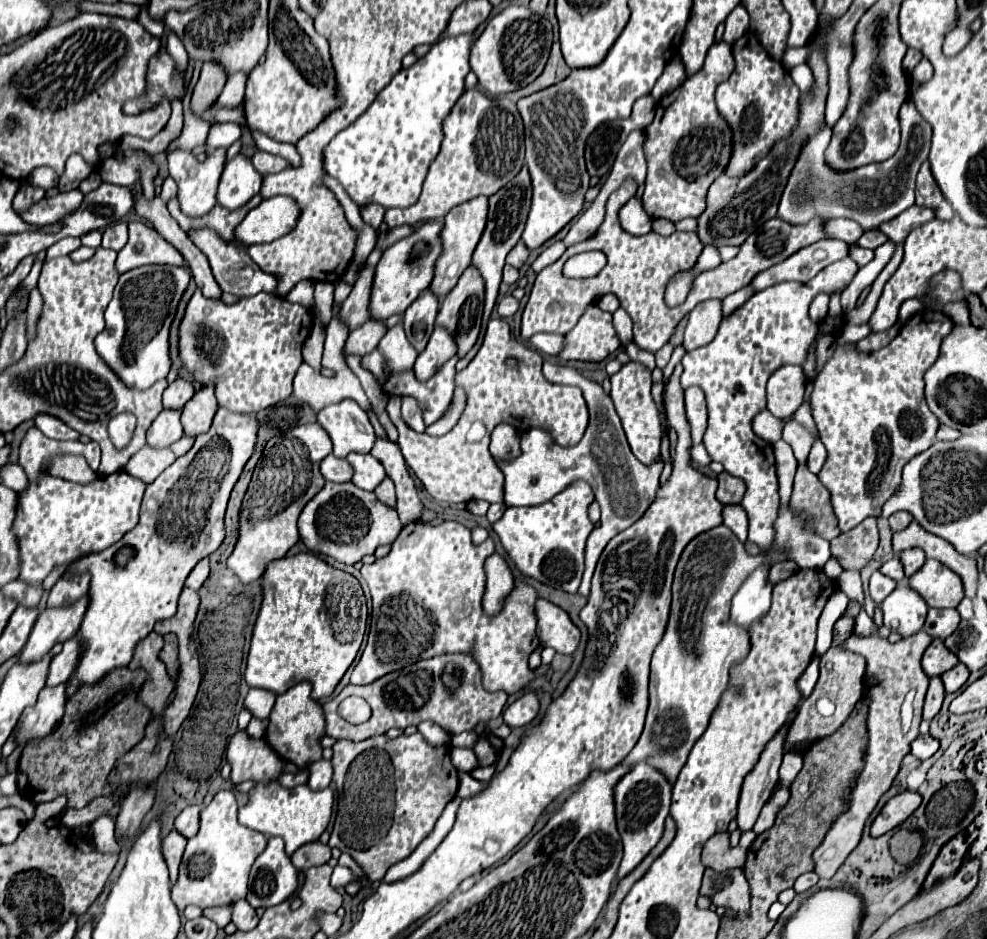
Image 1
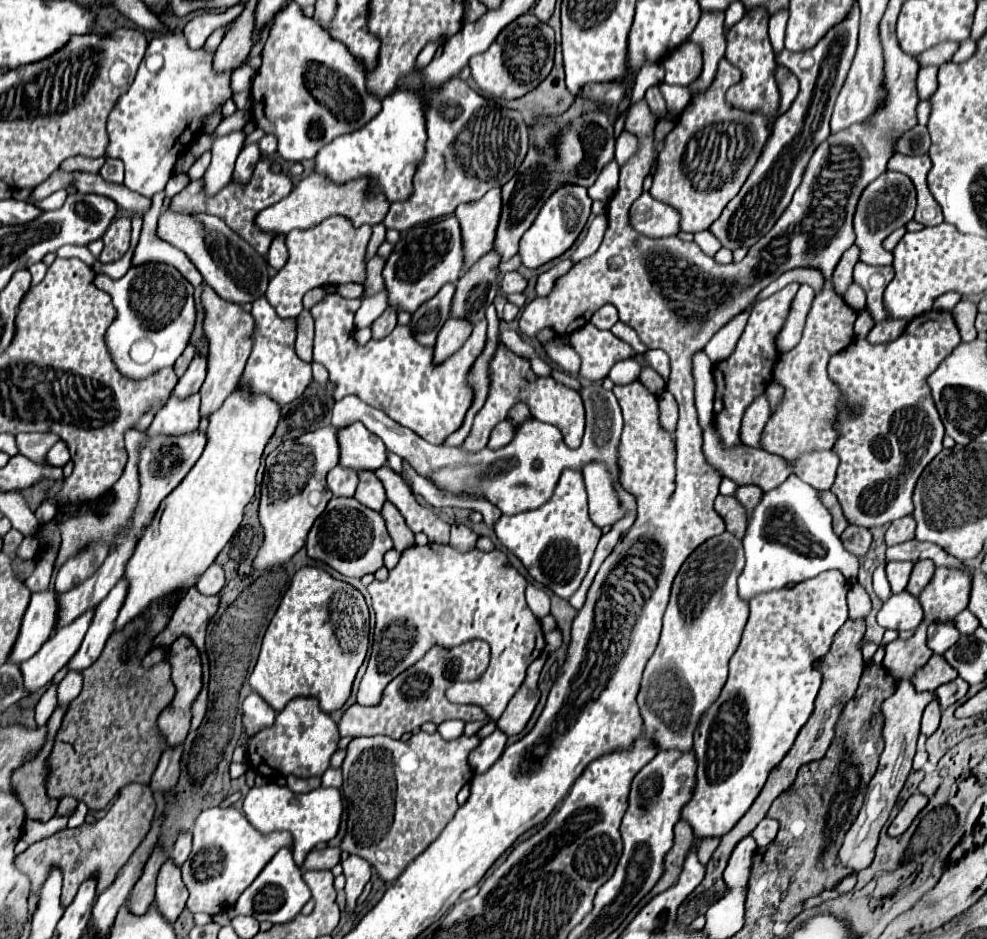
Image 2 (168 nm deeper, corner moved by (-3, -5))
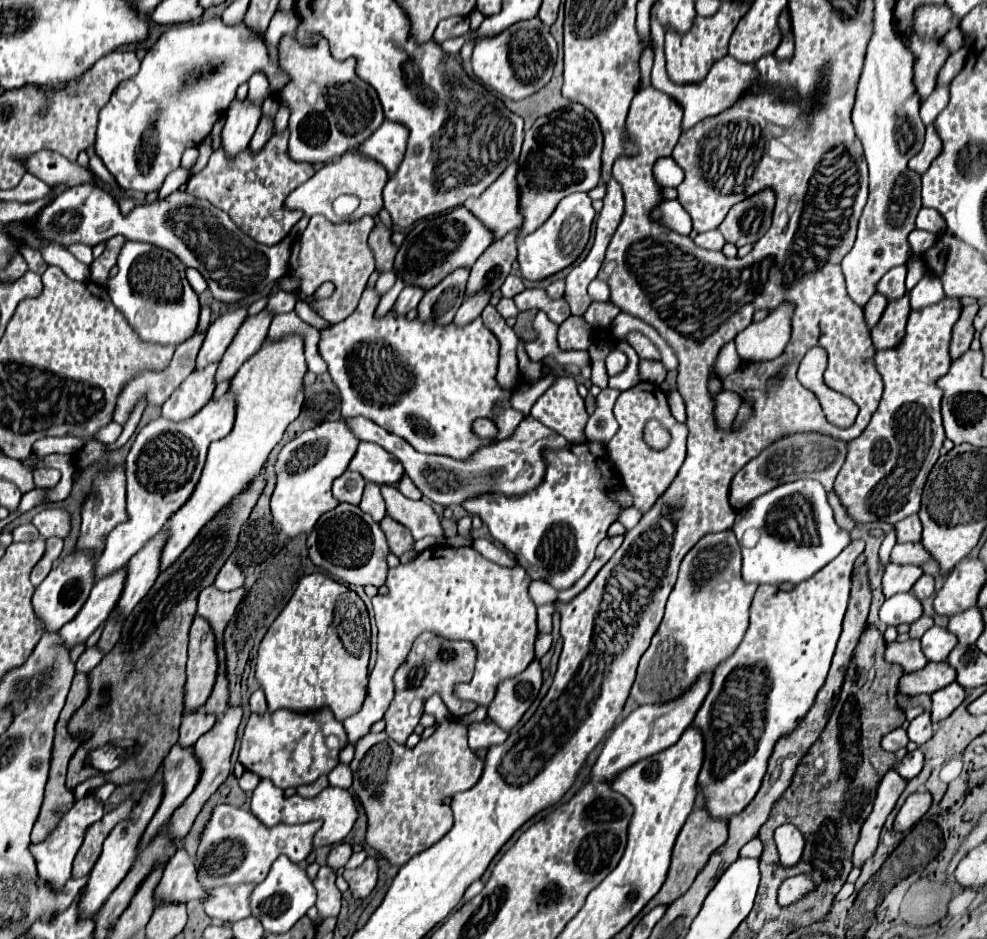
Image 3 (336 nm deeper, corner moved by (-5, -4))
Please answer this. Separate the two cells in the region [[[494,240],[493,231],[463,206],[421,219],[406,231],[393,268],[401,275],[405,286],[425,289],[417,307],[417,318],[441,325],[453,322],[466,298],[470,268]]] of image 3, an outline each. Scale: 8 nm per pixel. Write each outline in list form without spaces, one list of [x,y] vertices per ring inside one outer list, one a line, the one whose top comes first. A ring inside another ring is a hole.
[[[459,206],[415,222],[406,231],[406,237],[394,260],[393,268],[401,275],[405,286],[432,289],[444,277],[460,267],[471,268],[478,257],[494,242],[494,233],[480,219]]]
[[[460,267],[432,289],[425,290],[417,307],[417,318],[422,321],[436,321],[441,325],[453,322],[458,308],[465,301],[469,274],[470,268]]]

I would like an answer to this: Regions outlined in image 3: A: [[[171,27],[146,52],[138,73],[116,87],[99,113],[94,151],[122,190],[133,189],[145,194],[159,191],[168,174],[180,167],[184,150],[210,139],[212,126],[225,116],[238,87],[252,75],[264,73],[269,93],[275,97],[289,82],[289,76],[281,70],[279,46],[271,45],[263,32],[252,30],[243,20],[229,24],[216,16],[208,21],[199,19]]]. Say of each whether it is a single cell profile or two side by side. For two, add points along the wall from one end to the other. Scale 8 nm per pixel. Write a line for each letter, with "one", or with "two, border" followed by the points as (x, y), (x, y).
A: one

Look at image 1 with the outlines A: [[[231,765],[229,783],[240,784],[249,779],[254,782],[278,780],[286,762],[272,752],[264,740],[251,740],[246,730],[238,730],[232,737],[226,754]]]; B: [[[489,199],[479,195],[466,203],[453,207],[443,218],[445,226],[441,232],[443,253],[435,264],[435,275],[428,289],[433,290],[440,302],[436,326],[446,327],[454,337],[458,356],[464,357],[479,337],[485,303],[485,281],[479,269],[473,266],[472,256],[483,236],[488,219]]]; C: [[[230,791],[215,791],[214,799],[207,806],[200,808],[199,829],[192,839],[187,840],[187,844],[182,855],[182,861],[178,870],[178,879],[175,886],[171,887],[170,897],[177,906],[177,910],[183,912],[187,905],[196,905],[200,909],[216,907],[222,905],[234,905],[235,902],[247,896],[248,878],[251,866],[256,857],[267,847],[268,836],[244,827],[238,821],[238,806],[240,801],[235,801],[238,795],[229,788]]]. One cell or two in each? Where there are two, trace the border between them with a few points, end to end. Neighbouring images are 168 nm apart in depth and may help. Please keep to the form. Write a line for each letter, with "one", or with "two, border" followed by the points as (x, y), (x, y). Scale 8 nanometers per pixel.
A: one
B: two, border (472, 264), (457, 279), (457, 282), (444, 295), (441, 301)
C: one

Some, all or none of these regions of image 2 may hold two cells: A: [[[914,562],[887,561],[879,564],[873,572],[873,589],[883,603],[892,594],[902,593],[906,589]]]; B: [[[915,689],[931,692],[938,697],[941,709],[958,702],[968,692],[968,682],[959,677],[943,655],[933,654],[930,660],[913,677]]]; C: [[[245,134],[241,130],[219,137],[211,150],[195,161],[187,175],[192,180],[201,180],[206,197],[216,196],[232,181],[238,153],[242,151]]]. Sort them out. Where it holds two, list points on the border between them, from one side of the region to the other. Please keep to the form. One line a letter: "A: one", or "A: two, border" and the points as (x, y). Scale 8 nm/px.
A: two, border (884, 564), (886, 579), (892, 593)
B: two, border (958, 677), (956, 676), (939, 686), (934, 693)
C: two, border (211, 150), (211, 159), (201, 179)

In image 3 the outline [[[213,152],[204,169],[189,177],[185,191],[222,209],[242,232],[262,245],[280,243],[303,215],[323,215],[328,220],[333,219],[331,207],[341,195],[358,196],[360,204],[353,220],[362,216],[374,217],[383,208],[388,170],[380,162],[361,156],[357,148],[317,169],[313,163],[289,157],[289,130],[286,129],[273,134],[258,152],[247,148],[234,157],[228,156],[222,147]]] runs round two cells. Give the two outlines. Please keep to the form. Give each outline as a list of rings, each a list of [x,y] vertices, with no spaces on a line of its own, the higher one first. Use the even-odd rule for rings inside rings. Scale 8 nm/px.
[[[288,129],[273,134],[258,152],[247,148],[234,157],[228,156],[222,147],[213,152],[204,169],[189,177],[185,191],[222,209],[257,243],[269,246],[280,243],[304,215],[304,212],[285,208],[285,201],[298,185],[316,174],[315,164],[289,157]]]
[[[354,148],[341,157],[327,162],[323,167],[316,170],[316,174],[308,181],[298,185],[285,201],[285,208],[304,212],[307,217],[323,215],[328,220],[333,219],[332,204],[341,195],[355,194],[358,196],[360,204],[355,210],[353,220],[362,216],[374,217],[383,208],[383,190],[389,180],[388,170],[380,162],[372,158],[361,156]]]

